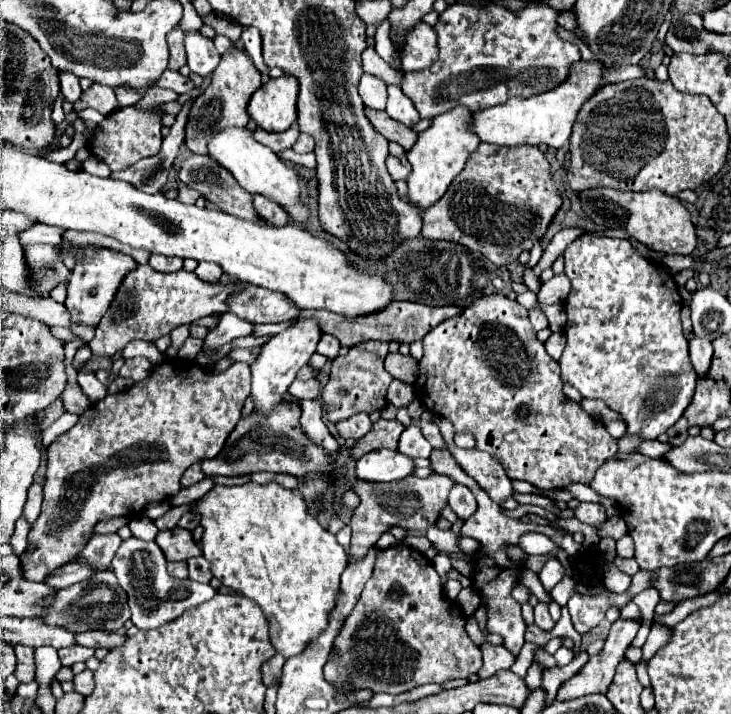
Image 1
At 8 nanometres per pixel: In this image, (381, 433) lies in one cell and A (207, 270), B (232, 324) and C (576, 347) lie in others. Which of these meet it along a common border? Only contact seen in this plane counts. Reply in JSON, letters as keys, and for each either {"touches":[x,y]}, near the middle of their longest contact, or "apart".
{"A":"apart","B":"apart","C":"apart"}

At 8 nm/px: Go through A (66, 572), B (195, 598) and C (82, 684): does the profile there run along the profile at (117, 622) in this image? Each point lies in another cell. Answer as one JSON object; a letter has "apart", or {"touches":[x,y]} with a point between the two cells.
{"A":{"touches":[77,582]},"B":{"touches":[123,589]},"C":"apart"}

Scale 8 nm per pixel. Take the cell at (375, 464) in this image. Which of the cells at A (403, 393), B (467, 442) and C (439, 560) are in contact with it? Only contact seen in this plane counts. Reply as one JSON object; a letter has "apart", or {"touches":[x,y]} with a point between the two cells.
{"A":"apart","B":"apart","C":"apart"}

